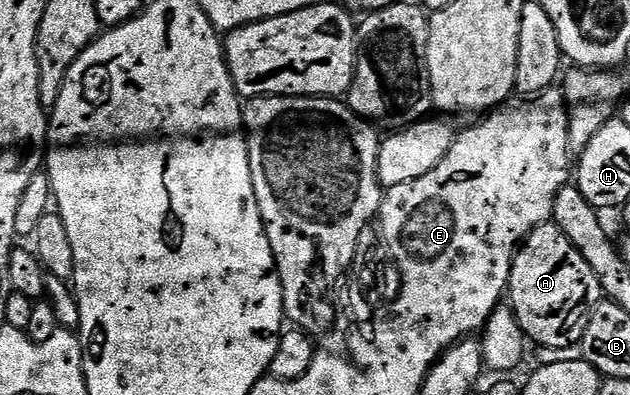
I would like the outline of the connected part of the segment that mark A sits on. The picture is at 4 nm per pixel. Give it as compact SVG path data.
M555 223L540 225L524 238L516 258L512 261L512 270L506 290L507 300L516 313L518 323L522 327L525 338L544 349L568 349L579 346L586 335L586 327L590 323L590 315L594 307L602 300L600 280L594 271L590 271L590 263L582 259L580 252Z

